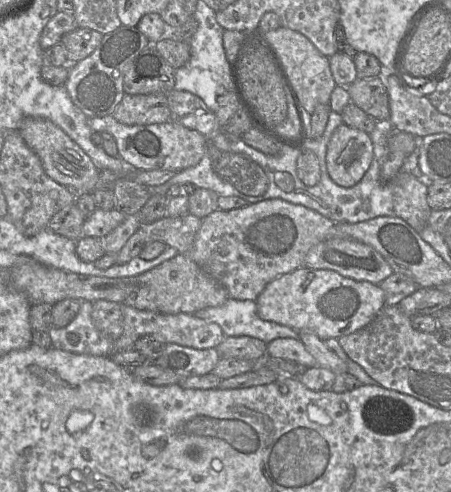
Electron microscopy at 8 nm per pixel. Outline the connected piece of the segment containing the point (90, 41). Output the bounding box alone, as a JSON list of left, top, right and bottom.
[61,28,103,64]

